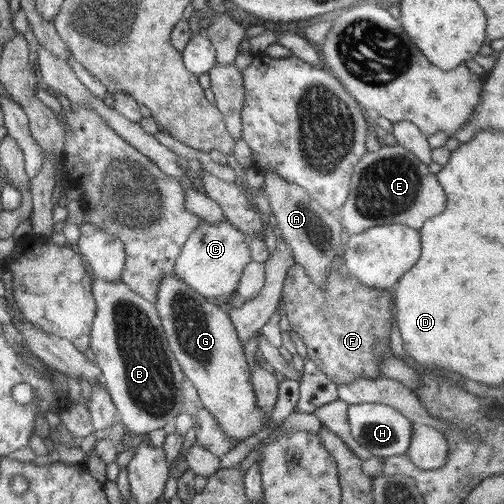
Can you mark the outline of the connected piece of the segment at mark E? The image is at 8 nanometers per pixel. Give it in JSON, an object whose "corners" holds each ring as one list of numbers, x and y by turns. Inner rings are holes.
{"corners":[[381,144,380,150,364,153,352,171,350,194,337,213,348,234,355,235,378,225,405,224,419,231,425,220,446,208,446,195,437,176,408,149]]}

